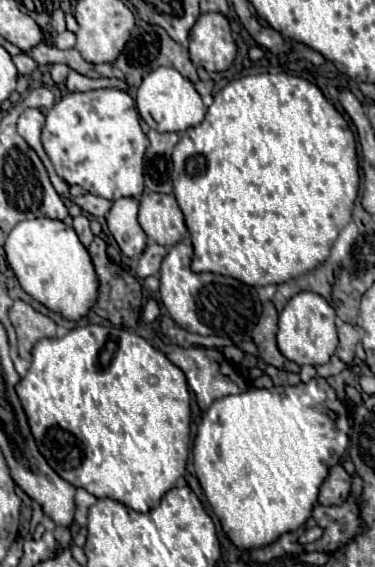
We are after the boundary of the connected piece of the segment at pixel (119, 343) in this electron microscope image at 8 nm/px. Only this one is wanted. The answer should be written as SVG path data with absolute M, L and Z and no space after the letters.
M56 324L56 330L56 337L34 345L32 365L16 385L40 453L74 487L148 513L186 471L188 439L184 435L188 435L190 393L184 373L131 330L94 324L70 329Z

